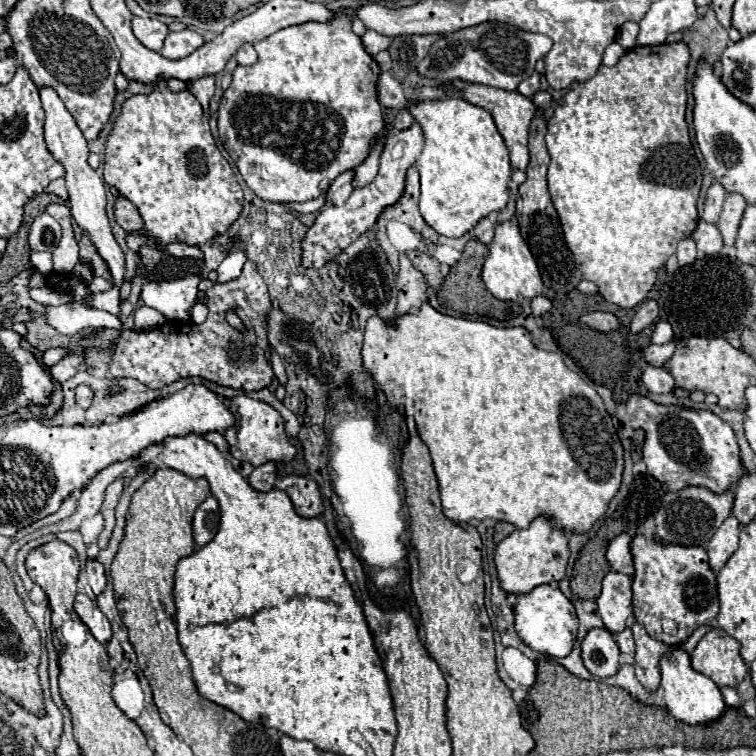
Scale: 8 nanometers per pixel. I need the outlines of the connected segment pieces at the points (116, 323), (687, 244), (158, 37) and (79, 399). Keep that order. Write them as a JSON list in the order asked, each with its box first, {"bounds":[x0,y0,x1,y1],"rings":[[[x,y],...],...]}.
[{"bounds":[46,305,122,337],"rings":[[[46,305],[46,323],[52,325],[58,333],[72,337],[86,327],[106,327],[106,329],[122,329],[122,321],[116,315],[98,309],[86,307],[68,307],[68,305]]]},{"bounds":[676,239,696,267],"rings":[[[684,239],[682,243],[678,243],[676,257],[678,257],[678,265],[680,265],[680,267],[692,265],[692,263],[696,261],[696,247],[694,247],[694,241],[692,241],[692,239]]]},{"bounds":[132,17,168,51],"rings":[[[132,17],[132,31],[136,35],[136,39],[146,45],[152,51],[160,51],[164,45],[168,31],[168,25],[154,19],[154,17]]]},{"bounds":[76,385,92,409],"rings":[[[80,385],[80,387],[76,389],[76,403],[78,403],[82,409],[86,409],[86,407],[90,407],[90,399],[92,399],[90,387]]]}]

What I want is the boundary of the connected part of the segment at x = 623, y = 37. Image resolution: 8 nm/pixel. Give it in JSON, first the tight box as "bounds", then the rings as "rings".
{"bounds":[618,23,638,49],"rings":[[[624,23],[620,27],[620,35],[618,35],[618,43],[624,47],[624,49],[634,49],[636,47],[636,37],[638,37],[638,23]]]}

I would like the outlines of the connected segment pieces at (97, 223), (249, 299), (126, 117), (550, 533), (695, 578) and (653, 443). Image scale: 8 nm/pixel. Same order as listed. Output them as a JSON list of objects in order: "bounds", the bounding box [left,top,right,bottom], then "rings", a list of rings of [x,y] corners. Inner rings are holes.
[{"bounds":[40,87,124,285],"rings":[[[48,87],[40,91],[42,97],[42,107],[46,111],[46,123],[44,123],[44,135],[46,135],[46,145],[52,153],[52,157],[64,165],[66,169],[66,191],[70,195],[70,211],[72,217],[76,219],[76,223],[90,235],[90,239],[94,241],[98,253],[104,257],[104,261],[110,267],[112,273],[112,281],[114,285],[122,285],[124,281],[124,255],[122,249],[118,247],[112,229],[110,229],[110,221],[106,217],[106,189],[104,189],[104,181],[98,177],[98,173],[88,165],[88,147],[86,147],[86,139],[82,135],[82,131],[78,131],[78,125],[74,123],[74,117],[66,111],[64,103],[58,99],[56,91],[50,91]]]},{"bounds":[110,261,274,391],"rings":[[[246,261],[242,275],[226,283],[214,283],[206,291],[208,317],[202,325],[180,321],[166,321],[162,327],[148,331],[124,329],[110,361],[112,377],[134,377],[150,389],[162,389],[184,377],[202,377],[224,387],[258,391],[268,387],[274,379],[268,361],[266,315],[270,311],[270,297],[266,283],[258,275],[254,263]],[[234,309],[244,321],[244,331],[230,327],[226,313]]]},{"bounds":[104,77,244,256],"rings":[[[160,77],[160,79],[154,83],[152,93],[148,93],[148,95],[140,95],[140,93],[138,93],[138,95],[132,95],[130,99],[126,99],[126,101],[122,103],[122,111],[120,111],[120,115],[116,117],[116,123],[114,123],[114,127],[112,127],[112,133],[110,133],[108,139],[106,139],[104,149],[106,149],[106,153],[104,153],[104,181],[106,181],[108,185],[116,187],[116,189],[120,191],[122,197],[126,197],[128,201],[132,201],[132,203],[138,207],[138,211],[140,211],[140,215],[142,215],[142,221],[144,221],[142,233],[128,233],[128,235],[126,235],[126,245],[128,245],[128,249],[131,249],[133,252],[138,251],[138,256],[139,249],[142,245],[166,247],[166,245],[178,241],[178,243],[188,243],[188,245],[200,247],[200,245],[208,243],[210,239],[214,239],[216,235],[226,233],[226,231],[230,229],[230,225],[238,219],[240,211],[242,211],[242,203],[244,203],[242,187],[240,187],[240,183],[236,181],[236,175],[234,175],[230,163],[222,157],[222,153],[218,151],[218,147],[216,147],[216,143],[214,143],[214,137],[212,137],[212,133],[210,133],[210,125],[208,125],[208,115],[202,111],[200,103],[196,101],[196,97],[194,97],[188,89],[186,89],[186,91],[180,91],[180,93],[172,93],[172,91],[168,89],[164,77]]]},{"bounds":[494,517,568,595],"rings":[[[536,517],[528,529],[516,529],[494,549],[494,563],[500,579],[500,587],[506,593],[524,595],[538,585],[554,585],[566,573],[568,565],[568,539],[562,529],[554,529],[546,517]]]},{"bounds":[632,535,718,647],"rings":[[[636,535],[632,555],[636,567],[632,583],[634,617],[646,627],[652,639],[672,647],[682,645],[698,627],[714,623],[718,615],[716,575],[710,571],[702,547],[680,547]]]},{"bounds":[626,395,744,493],"rings":[[[630,395],[626,401],[628,423],[634,429],[646,431],[642,459],[648,475],[658,479],[670,491],[680,491],[688,485],[706,487],[712,493],[724,493],[734,487],[744,475],[738,441],[728,423],[712,411],[696,411],[682,407],[664,407],[644,395]]]}]

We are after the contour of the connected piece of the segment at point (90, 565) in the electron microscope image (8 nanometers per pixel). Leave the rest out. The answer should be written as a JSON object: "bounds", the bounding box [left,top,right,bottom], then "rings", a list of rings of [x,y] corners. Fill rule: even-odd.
{"bounds":[84,559,106,595],"rings":[[[88,559],[84,571],[88,573],[88,583],[90,583],[94,595],[100,595],[104,591],[104,587],[106,587],[106,577],[104,577],[102,563],[98,563],[96,559]]]}

